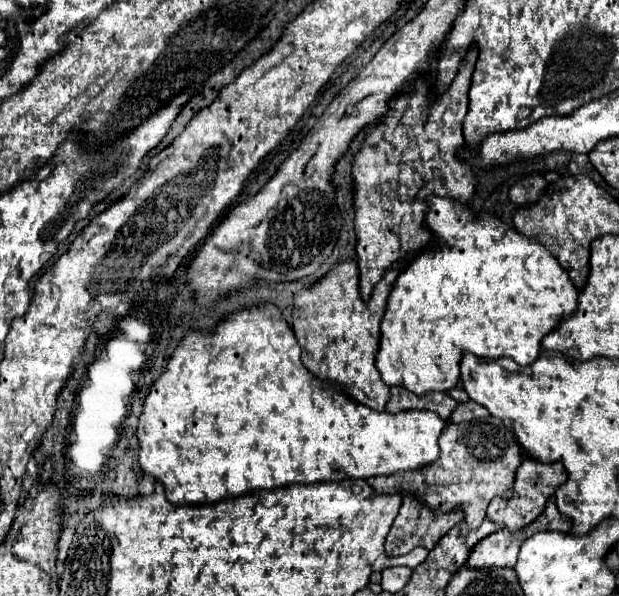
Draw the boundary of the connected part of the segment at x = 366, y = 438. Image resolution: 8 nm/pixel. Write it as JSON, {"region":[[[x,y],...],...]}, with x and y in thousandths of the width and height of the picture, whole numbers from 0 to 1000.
{"region":[[[423,510],[410,513],[391,523],[381,523],[368,537],[355,540],[349,560],[323,560],[307,557],[288,584],[278,591],[268,624],[246,644],[236,671],[233,688],[223,701],[223,745],[226,745],[226,789],[239,799],[246,799],[252,809],[265,815],[268,836],[278,846],[352,846],[359,839],[378,839],[397,829],[407,829],[414,822],[446,822],[468,812],[517,812],[517,809],[549,809],[549,805],[595,805],[601,799],[630,799],[653,789],[679,789],[685,782],[695,782],[708,772],[708,732],[717,718],[717,705],[711,705],[708,695],[695,688],[659,688],[643,695],[627,691],[607,691],[601,685],[591,685],[578,678],[572,668],[553,661],[540,648],[527,648],[517,638],[507,638],[501,624],[491,617],[485,604],[485,581],[468,554],[468,547],[456,537],[452,520],[443,510]]]}

